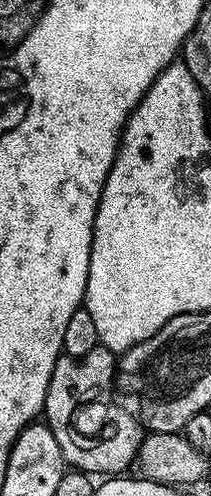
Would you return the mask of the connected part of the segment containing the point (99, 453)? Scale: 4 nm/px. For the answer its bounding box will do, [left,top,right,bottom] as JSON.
[43,347,145,475]

